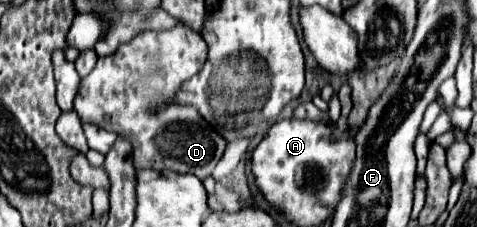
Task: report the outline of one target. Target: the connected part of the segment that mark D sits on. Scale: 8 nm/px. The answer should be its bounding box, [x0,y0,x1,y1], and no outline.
[74,26,228,180]

